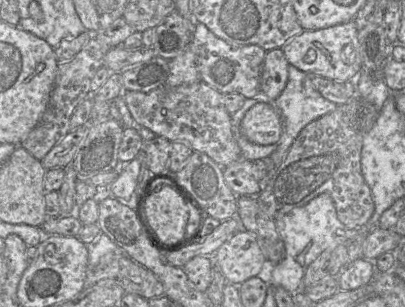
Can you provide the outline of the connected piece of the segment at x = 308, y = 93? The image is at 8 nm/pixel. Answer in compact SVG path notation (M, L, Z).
M289 64L289 75L286 87L274 101L275 106L279 110L283 123L284 123L284 134L283 139L277 149L270 156L275 166L280 166L284 161L289 149L294 143L295 139L301 133L303 128L312 121L333 112L337 109L338 105L325 99L313 86L309 78L310 74L307 74L293 65Z

